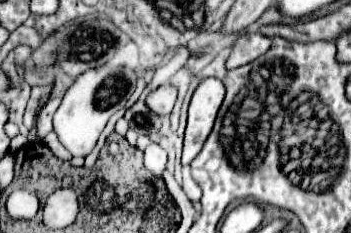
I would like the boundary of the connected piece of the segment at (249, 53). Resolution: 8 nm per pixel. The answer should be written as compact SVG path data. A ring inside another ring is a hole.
M246 32L236 38L232 52L226 60L226 68L232 70L238 66L244 66L244 64L260 58L268 48L270 48L270 38L266 38L260 32Z

